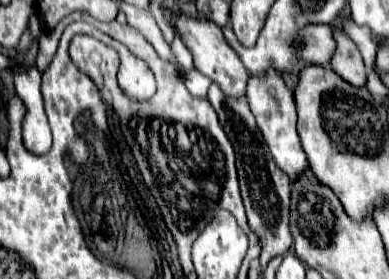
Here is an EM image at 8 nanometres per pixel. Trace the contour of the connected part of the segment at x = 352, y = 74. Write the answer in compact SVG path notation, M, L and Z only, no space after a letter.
M334 31L334 39L338 39L338 51L334 51L334 59L330 59L330 67L344 81L362 87L366 81L366 67L358 47L342 31Z

